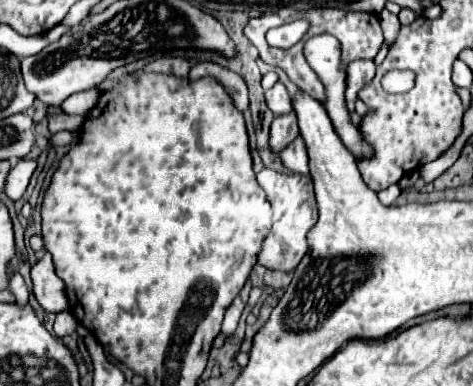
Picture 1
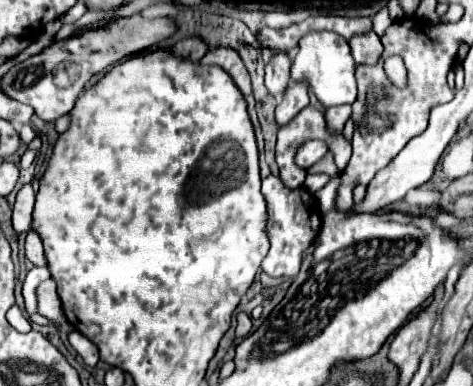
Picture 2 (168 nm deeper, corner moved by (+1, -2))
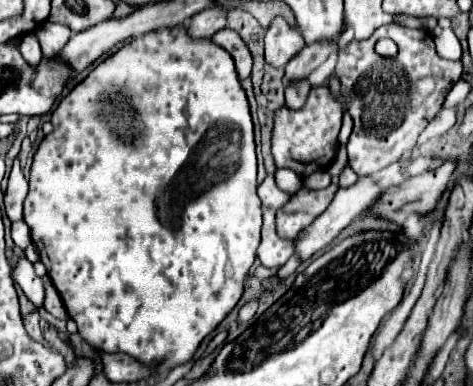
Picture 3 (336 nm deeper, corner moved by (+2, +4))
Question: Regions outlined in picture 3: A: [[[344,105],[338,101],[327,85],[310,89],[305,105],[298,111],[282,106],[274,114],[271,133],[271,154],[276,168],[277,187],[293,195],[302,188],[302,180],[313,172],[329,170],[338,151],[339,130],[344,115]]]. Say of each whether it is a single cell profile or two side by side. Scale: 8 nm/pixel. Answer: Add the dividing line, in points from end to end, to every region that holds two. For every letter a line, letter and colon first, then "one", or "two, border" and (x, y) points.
A: two, border (278, 169), (291, 169), (301, 181)

